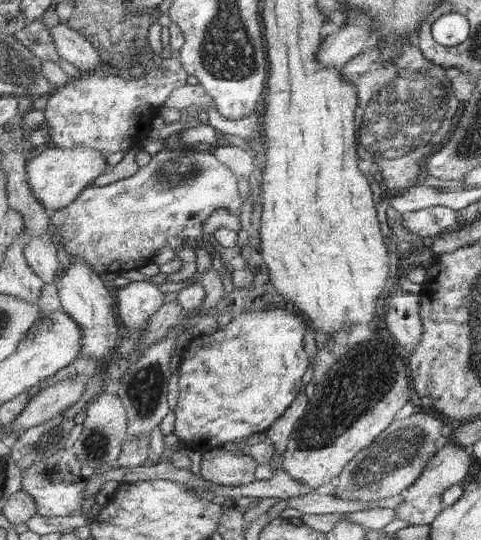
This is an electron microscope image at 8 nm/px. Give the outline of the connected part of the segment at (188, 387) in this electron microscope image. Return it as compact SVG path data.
M283 304L263 312L247 309L215 333L194 337L184 348L177 367L180 392L172 433L184 447L201 453L221 448L225 443L245 442L255 433L267 433L304 389L303 377L309 363L313 363L303 347L307 331L309 324L305 317Z

